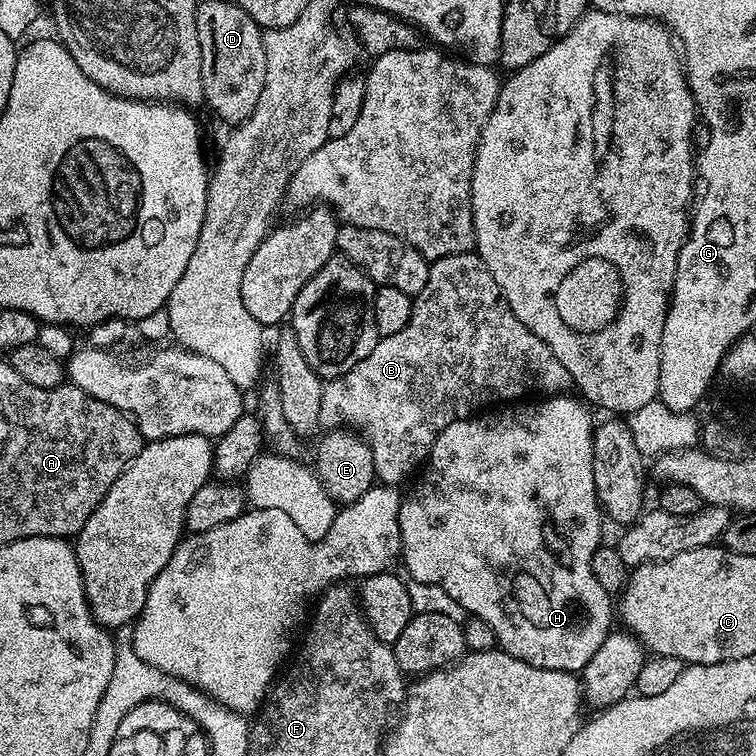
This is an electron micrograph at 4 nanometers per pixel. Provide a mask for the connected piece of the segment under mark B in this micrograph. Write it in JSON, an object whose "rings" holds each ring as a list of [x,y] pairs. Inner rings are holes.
{"rings":[[[473,250],[462,254],[450,254],[446,258],[438,258],[429,263],[426,286],[422,286],[422,290],[412,301],[410,322],[406,322],[406,326],[402,326],[402,330],[398,330],[398,334],[379,337],[374,350],[370,350],[370,354],[366,354],[366,358],[362,358],[362,362],[358,362],[358,366],[346,370],[346,374],[342,374],[337,380],[325,383],[324,393],[321,396],[320,419],[325,425],[328,423],[328,426],[347,426],[363,436],[364,441],[370,446],[370,454],[374,458],[377,481],[389,486],[400,486],[400,483],[412,471],[415,473],[427,461],[428,451],[434,446],[438,434],[442,430],[446,430],[446,426],[450,426],[455,420],[466,420],[489,406],[496,406],[501,402],[516,402],[521,398],[531,397],[533,394],[559,396],[567,393],[569,388],[570,381],[566,374],[566,366],[562,366],[562,362],[558,362],[558,358],[554,358],[554,350],[550,350],[550,346],[546,346],[546,342],[542,342],[542,338],[538,338],[530,330],[526,330],[526,326],[522,326],[522,322],[518,322],[518,318],[514,318],[514,310],[510,310],[498,282],[494,282],[494,274],[490,274],[490,270],[486,270],[486,262],[482,262],[480,255]]]}

